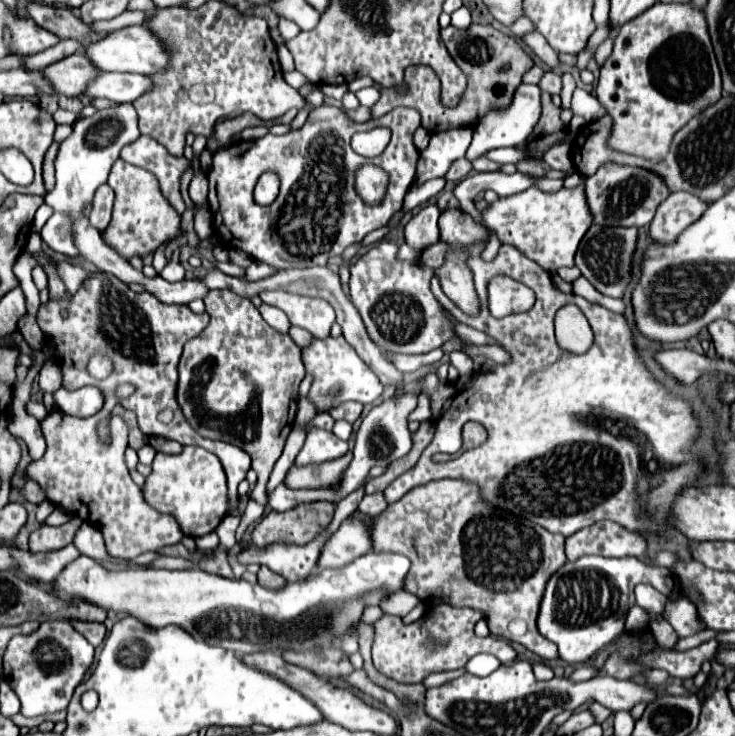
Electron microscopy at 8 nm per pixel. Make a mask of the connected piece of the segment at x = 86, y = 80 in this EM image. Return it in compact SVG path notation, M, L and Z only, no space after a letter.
M76 52L56 64L50 64L42 74L64 96L84 94L84 88L98 76L96 68L92 68L92 62L84 56L84 52Z

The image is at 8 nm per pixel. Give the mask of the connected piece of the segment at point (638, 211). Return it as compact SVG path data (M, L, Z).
M616 162L600 166L596 174L584 180L584 186L594 224L602 226L646 226L652 222L656 208L670 196L668 186L660 180L660 176L656 176L656 172Z

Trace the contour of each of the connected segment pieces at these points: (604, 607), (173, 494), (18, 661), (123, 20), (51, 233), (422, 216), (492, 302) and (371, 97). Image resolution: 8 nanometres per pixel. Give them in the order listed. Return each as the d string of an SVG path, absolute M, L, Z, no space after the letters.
M582 556L576 562L566 562L554 576L548 580L544 598L540 602L538 612L538 630L540 634L558 646L558 654L568 664L584 664L588 662L598 650L608 646L614 638L624 632L624 618L628 608L634 604L634 586L646 582L652 584L656 590L666 594L668 598L678 596L678 582L674 574L666 568L654 568L638 558L604 558L604 556Z
M184 446L184 452L178 456L162 454L162 452L156 454L156 458L152 462L152 474L146 478L142 492L144 492L146 502L152 508L156 508L158 512L172 514L178 520L178 524L186 536L198 538L198 536L212 532L222 522L222 518L228 514L228 490L226 488L228 486L224 480L224 470L222 470L218 456L214 456L212 452L208 452L200 446Z
M48 620L32 634L12 636L4 652L4 680L22 702L22 714L32 718L60 712L94 660L94 646L66 620Z
M126 10L120 16L116 16L108 22L96 22L92 26L92 30L96 30L96 32L114 32L114 30L120 30L124 26L136 26L136 24L142 26L142 24L146 24L146 20L150 16L152 16L152 12L130 12L130 10Z
M54 212L50 216L50 220L44 224L40 236L54 252L66 254L70 258L80 256L80 252L72 240L72 220L68 220L68 216Z
M428 202L426 208L422 208L418 214L412 216L412 220L404 228L406 242L414 248L428 248L440 238L438 230L438 218L440 218L440 208L436 202Z
M498 274L488 286L488 308L494 318L504 318L508 314L526 312L534 306L534 292L512 280L510 276Z
M364 88L364 90L358 90L358 92L356 92L356 98L360 100L362 106L372 108L372 106L380 100L380 92L378 92L376 88Z

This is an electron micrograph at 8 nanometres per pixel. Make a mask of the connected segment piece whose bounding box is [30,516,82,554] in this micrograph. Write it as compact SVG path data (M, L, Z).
M72 516L66 524L58 526L58 528L50 528L50 526L40 526L38 530L34 530L30 534L30 552L38 554L38 552L52 552L52 550L60 550L64 546L68 546L74 540L76 530L80 528L82 520L78 516Z

